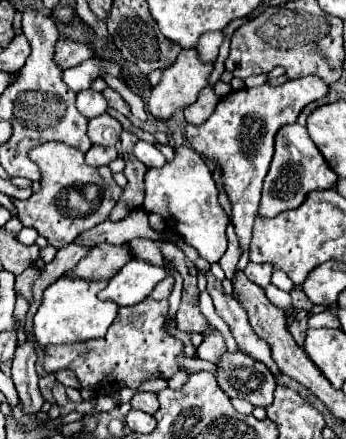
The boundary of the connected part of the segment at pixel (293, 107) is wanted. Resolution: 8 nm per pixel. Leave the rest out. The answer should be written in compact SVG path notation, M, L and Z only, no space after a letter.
M305 76L299 80L287 80L279 86L263 84L259 88L243 88L223 96L211 114L211 118L201 124L189 124L185 128L191 148L209 160L215 160L223 168L223 184L233 206L233 226L239 236L241 250L249 248L251 228L261 202L263 178L269 172L273 158L273 140L281 126L293 124L299 112L313 100L323 98L329 92L327 84L317 76Z

